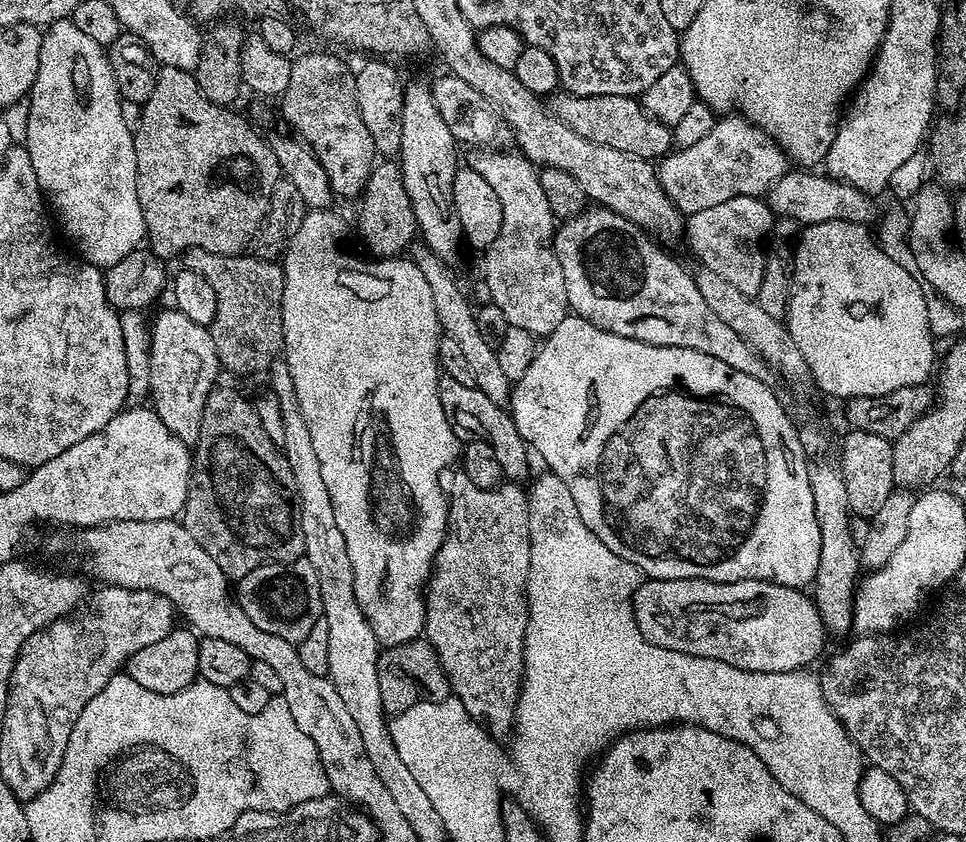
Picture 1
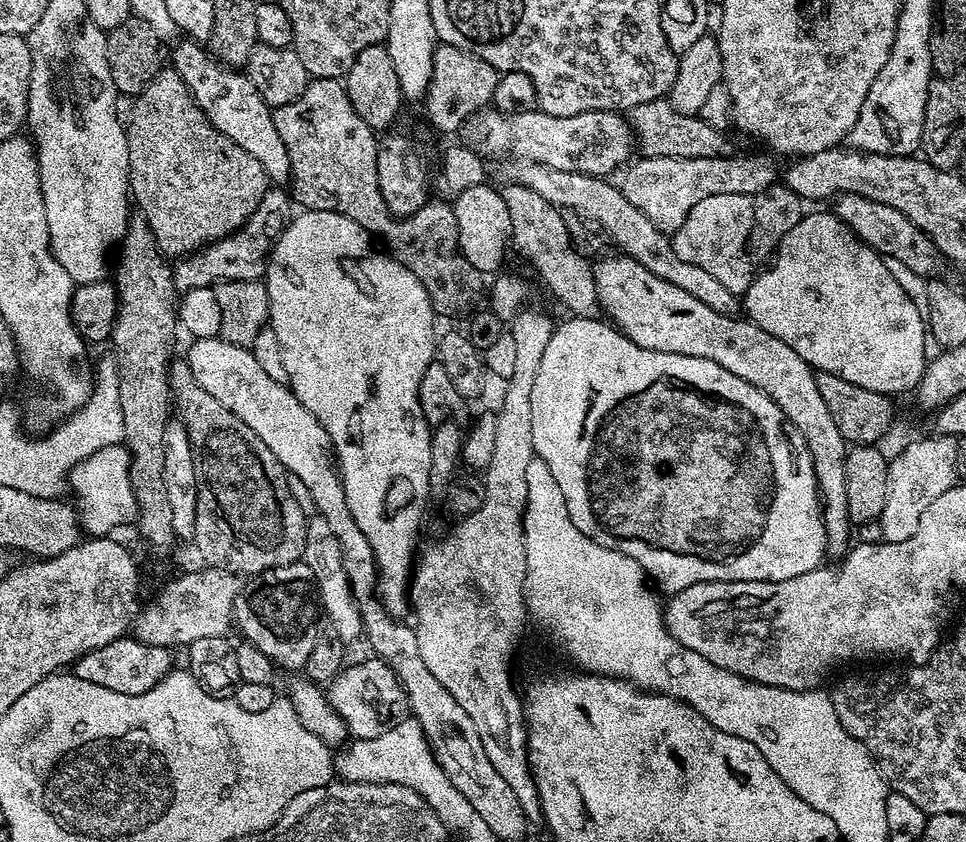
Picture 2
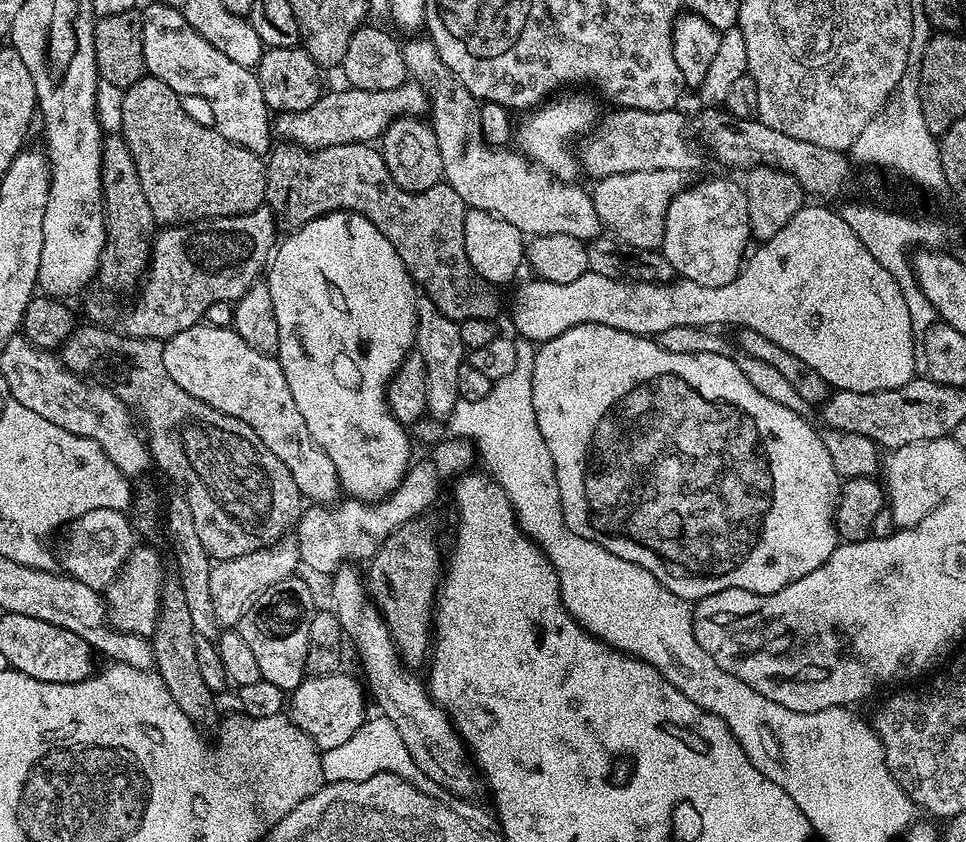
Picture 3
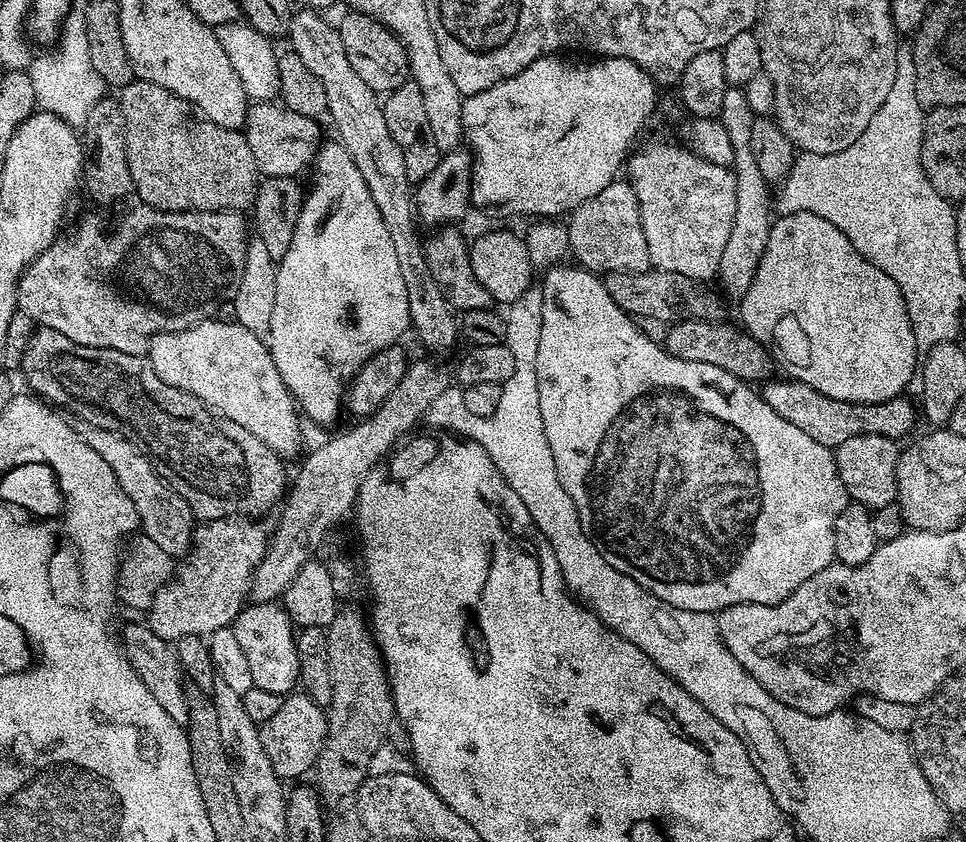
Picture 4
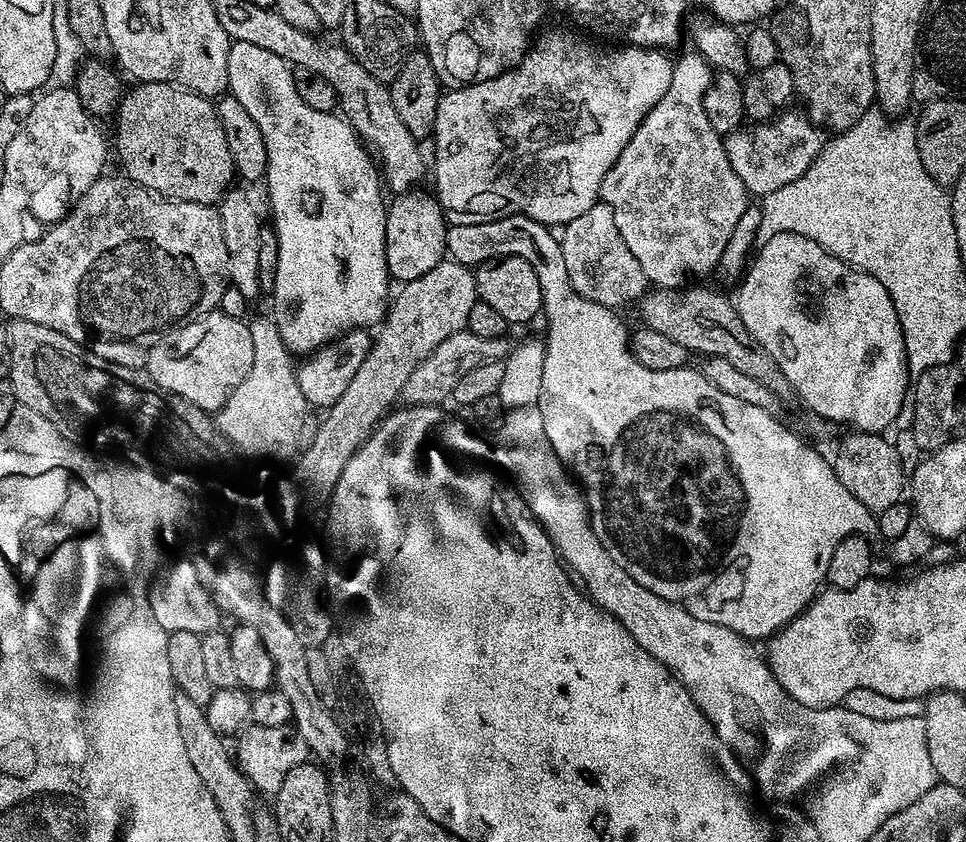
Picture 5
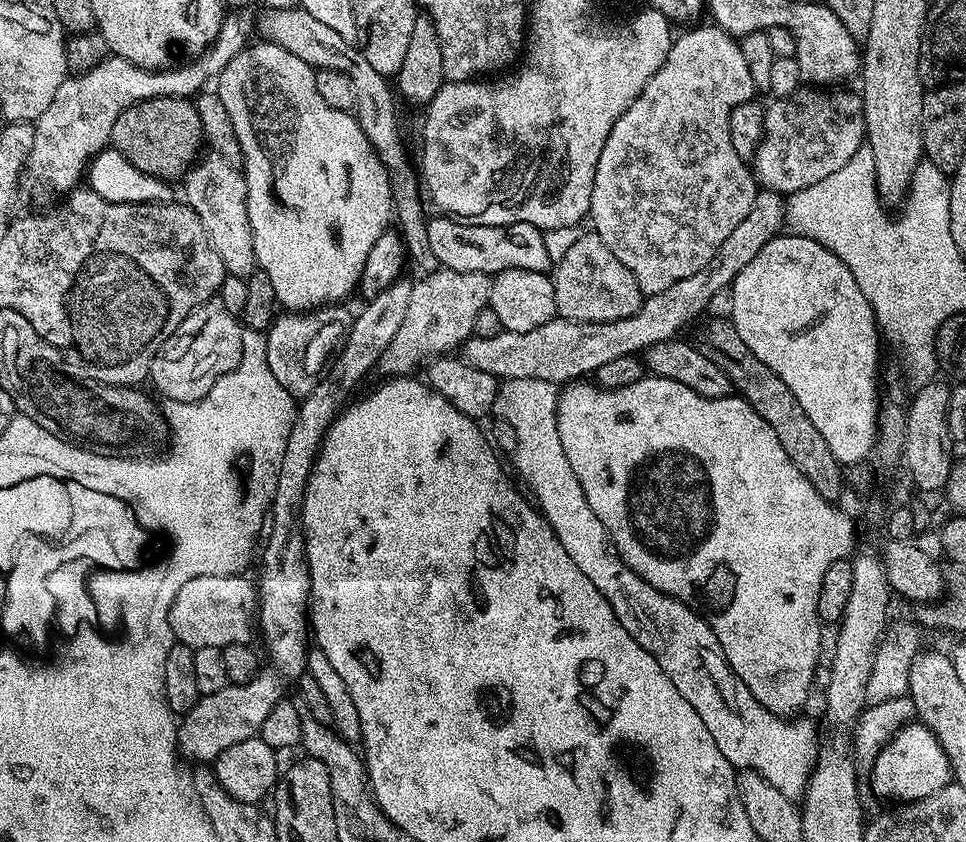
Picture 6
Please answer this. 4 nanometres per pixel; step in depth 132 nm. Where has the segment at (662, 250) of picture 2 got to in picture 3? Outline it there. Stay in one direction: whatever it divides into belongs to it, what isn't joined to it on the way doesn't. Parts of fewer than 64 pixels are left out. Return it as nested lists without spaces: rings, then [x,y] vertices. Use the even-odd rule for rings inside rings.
[[[408,38],[403,41],[404,61],[408,67],[408,75],[415,83],[424,87],[430,101],[430,123],[438,138],[438,150],[442,154],[444,180],[458,193],[458,198],[468,208],[481,208],[514,226],[524,233],[525,237],[550,236],[568,234],[585,242],[593,239],[601,227],[602,221],[596,217],[594,202],[589,189],[579,188],[579,183],[565,182],[556,179],[552,173],[541,168],[539,164],[528,159],[519,151],[508,146],[493,146],[485,140],[480,125],[480,104],[470,90],[462,86],[451,70],[442,62],[438,50],[427,38]]]

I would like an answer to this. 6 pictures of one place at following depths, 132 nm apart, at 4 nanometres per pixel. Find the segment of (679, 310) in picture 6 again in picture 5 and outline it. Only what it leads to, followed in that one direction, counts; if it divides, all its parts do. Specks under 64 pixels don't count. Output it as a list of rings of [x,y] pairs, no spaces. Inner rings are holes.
[[[467,330],[458,334],[450,334],[450,338],[446,338],[446,342],[438,342],[438,346],[434,346],[434,350],[430,350],[430,354],[426,354],[426,358],[422,358],[422,362],[418,362],[418,366],[414,366],[410,378],[406,378],[406,384],[400,391],[403,403],[405,405],[443,405],[445,403],[443,400],[447,401],[451,397],[454,386],[458,382],[458,378],[462,378],[462,374],[491,360],[503,361],[507,357],[510,344],[507,344],[506,341],[504,336],[478,338],[478,334]]]

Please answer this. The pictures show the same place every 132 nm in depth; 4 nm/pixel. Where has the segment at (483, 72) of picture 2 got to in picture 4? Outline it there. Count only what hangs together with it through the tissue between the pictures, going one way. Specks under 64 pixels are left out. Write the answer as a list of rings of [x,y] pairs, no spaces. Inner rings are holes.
[[[279,102],[249,103],[248,113],[244,119],[243,134],[254,154],[261,177],[290,176],[299,177],[304,167],[315,161],[316,153],[322,147],[320,128],[315,119],[306,114],[294,114],[294,110],[284,107]]]

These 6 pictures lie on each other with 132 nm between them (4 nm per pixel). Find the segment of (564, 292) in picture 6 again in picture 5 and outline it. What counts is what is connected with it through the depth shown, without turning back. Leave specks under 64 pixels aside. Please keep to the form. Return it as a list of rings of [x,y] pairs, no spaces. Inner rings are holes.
[[[597,202],[586,210],[586,214],[578,214],[578,218],[563,225],[559,241],[566,274],[570,274],[570,282],[582,298],[620,310],[631,300],[632,303],[639,301],[649,287],[646,274],[642,274],[642,266],[638,266],[638,258],[630,254],[626,242],[622,242],[622,234],[618,234],[618,222],[614,222],[614,210],[609,204]]]

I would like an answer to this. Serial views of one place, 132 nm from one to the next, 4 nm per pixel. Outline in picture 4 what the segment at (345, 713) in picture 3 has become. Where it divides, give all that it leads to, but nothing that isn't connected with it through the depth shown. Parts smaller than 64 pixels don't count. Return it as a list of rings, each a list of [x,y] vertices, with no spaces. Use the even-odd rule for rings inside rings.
[[[289,694],[284,697],[282,706],[278,706],[277,712],[275,712],[275,714],[272,715],[272,717],[270,717],[270,722],[266,722],[265,724],[259,725],[259,729],[260,729],[262,747],[265,750],[266,754],[269,755],[270,762],[273,763],[274,774],[279,776],[280,780],[284,782],[289,782],[289,780],[293,779],[292,781],[295,781],[297,778],[300,778],[300,777],[295,778],[295,776],[300,776],[303,774],[303,772],[311,773],[313,769],[315,769],[316,759],[318,758],[318,754],[322,750],[325,738],[327,738],[328,736],[328,718],[325,709],[321,707],[321,705],[315,704],[313,700],[310,699],[309,696],[305,696],[303,694]]]

